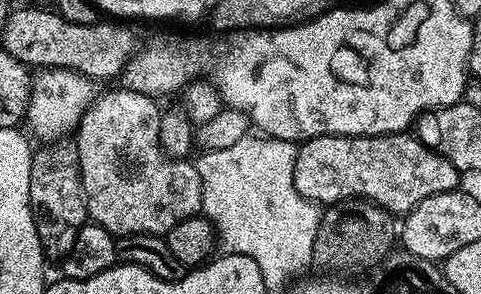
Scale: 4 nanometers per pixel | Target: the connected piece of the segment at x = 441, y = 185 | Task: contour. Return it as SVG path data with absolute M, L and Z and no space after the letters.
M414 134L321 136L298 144L294 181L296 190L319 206L361 198L391 214L405 214L432 194L455 191L460 174L448 158L421 144Z

